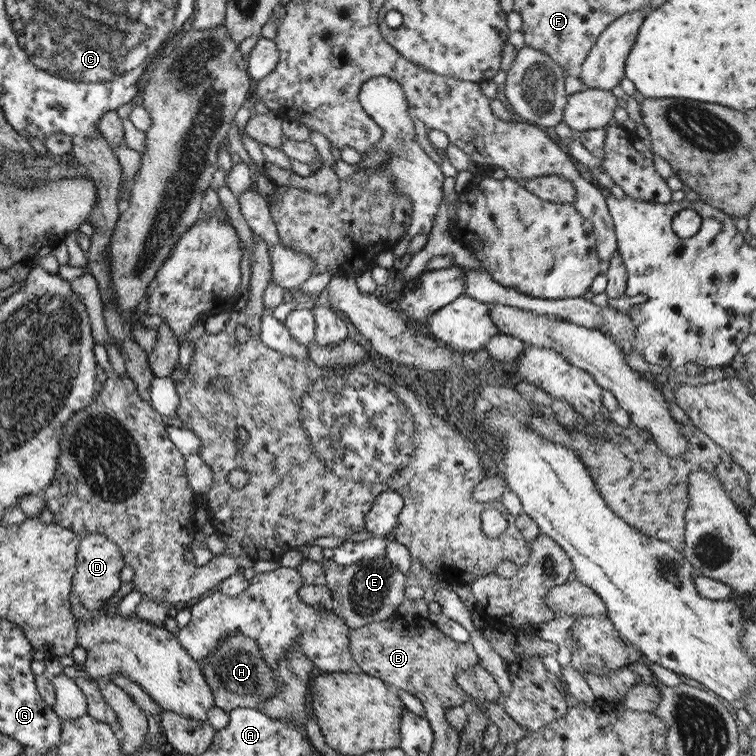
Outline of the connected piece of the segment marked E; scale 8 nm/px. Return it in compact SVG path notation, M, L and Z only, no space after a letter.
M385 554L380 558L363 560L358 565L339 566L332 559L322 564L325 572L325 585L331 590L329 609L353 630L364 624L371 624L395 614L399 603L404 599L403 589L408 584L407 578L399 569L393 567L389 561L383 561Z

